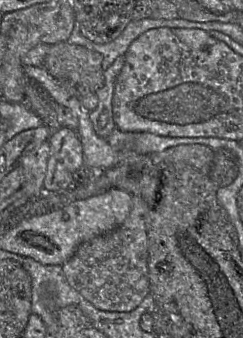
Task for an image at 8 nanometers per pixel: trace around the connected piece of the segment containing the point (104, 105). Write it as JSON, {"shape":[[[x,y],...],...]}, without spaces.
{"shape":[[[120,56],[104,71],[104,86],[96,92],[99,104],[89,115],[96,134],[102,138],[107,138],[117,128],[113,117],[113,97],[116,79],[124,64],[125,57]]]}

